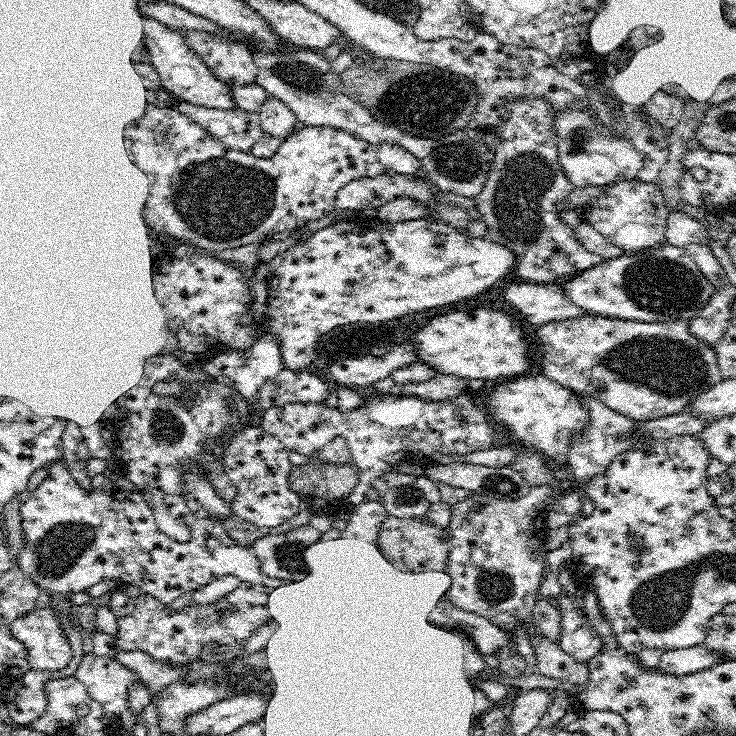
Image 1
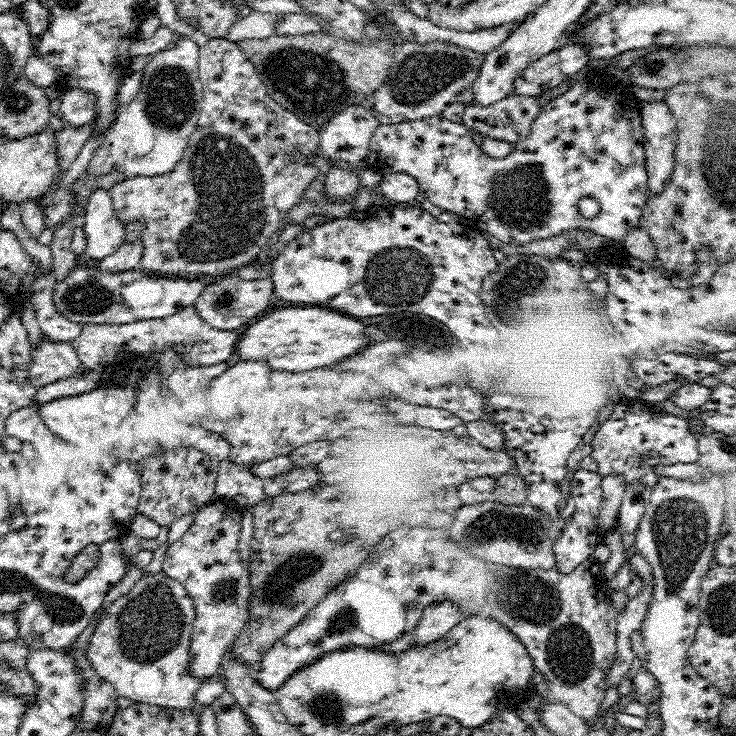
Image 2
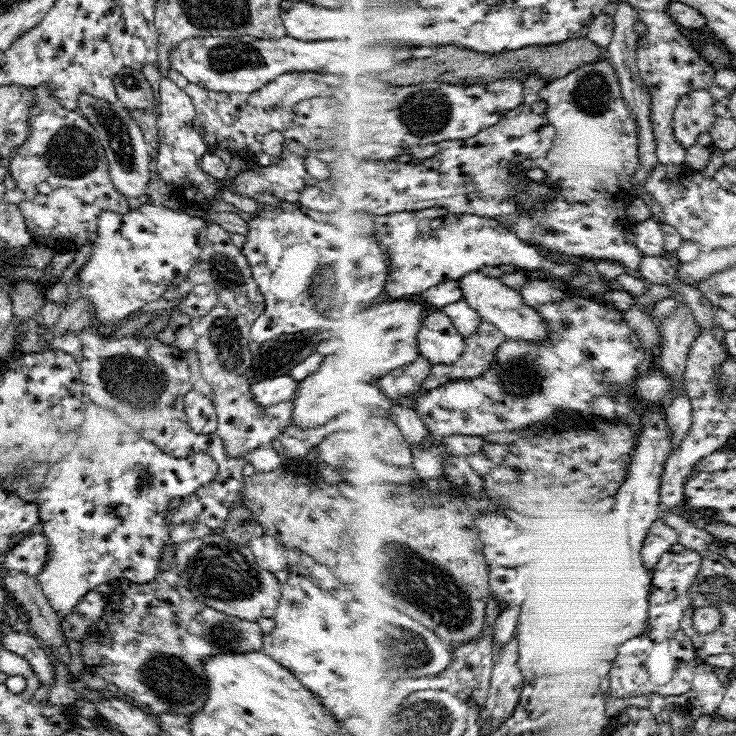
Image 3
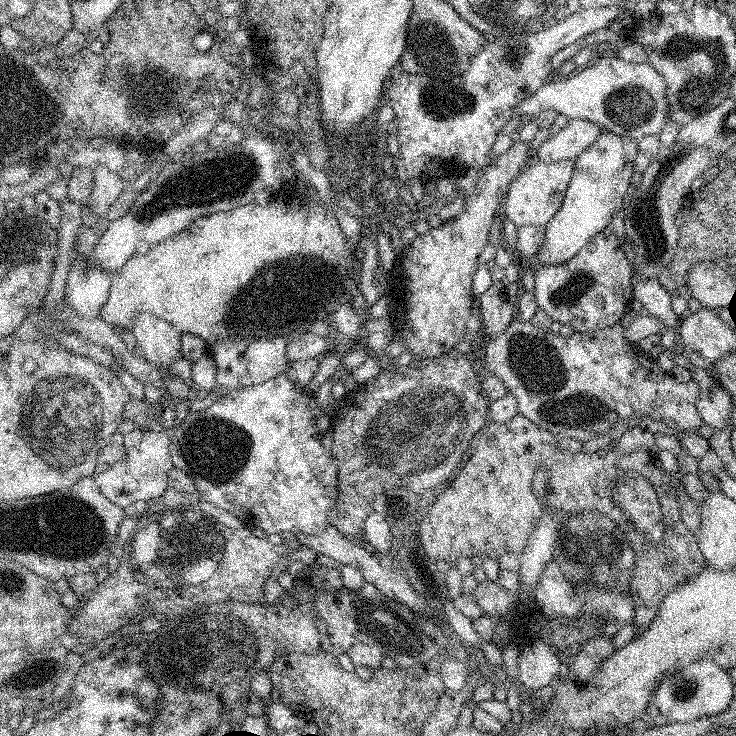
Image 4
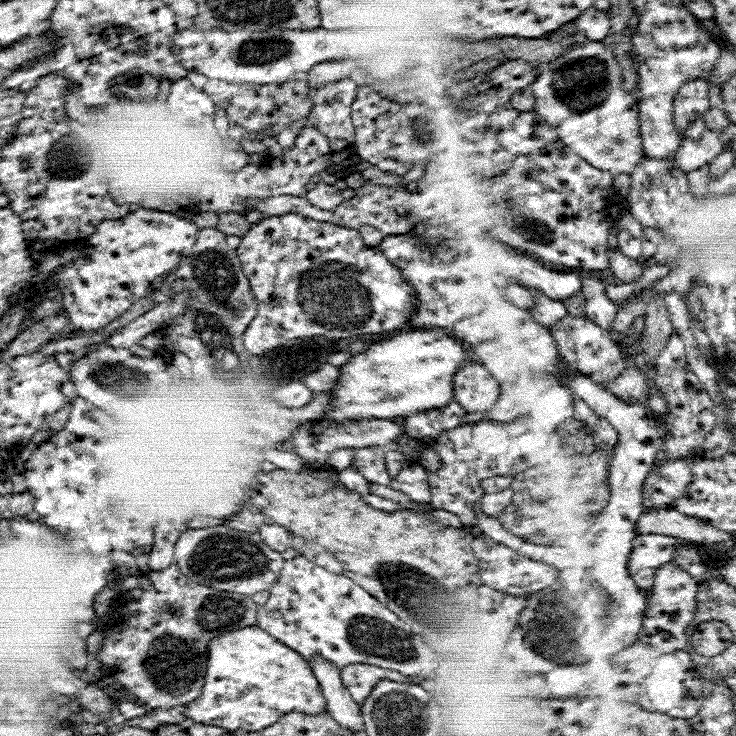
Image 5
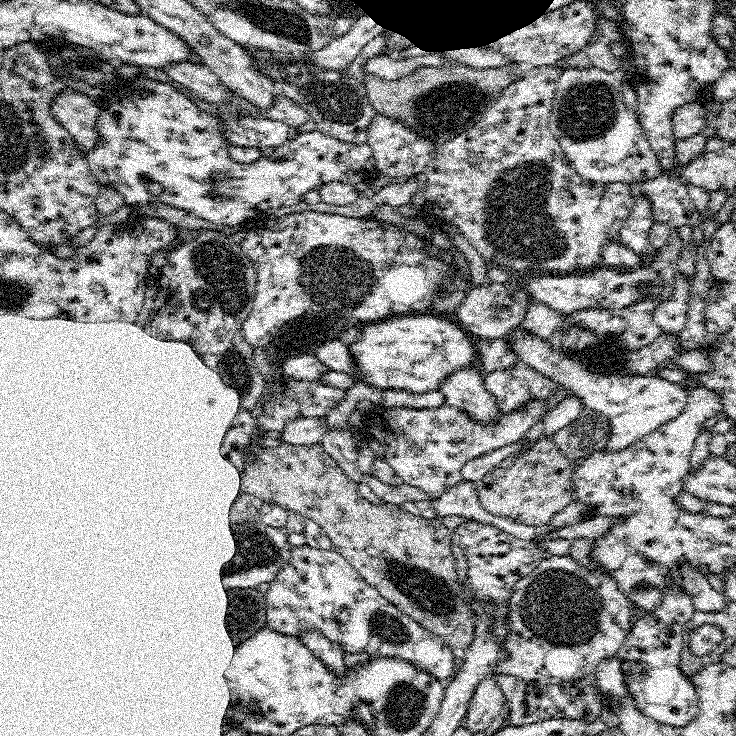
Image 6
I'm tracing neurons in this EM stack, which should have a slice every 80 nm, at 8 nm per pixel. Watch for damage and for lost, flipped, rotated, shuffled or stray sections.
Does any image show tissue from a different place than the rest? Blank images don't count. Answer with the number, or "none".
4

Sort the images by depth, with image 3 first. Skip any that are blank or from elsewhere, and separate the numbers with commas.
3, 5, 6, 2, 1

